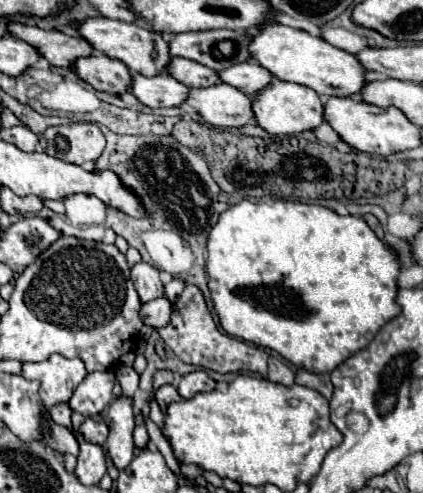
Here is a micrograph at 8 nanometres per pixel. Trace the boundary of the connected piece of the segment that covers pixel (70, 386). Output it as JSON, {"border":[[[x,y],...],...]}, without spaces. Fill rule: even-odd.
{"border":[[[52,354],[44,362],[22,364],[22,376],[26,380],[38,380],[42,404],[50,410],[54,404],[68,402],[74,388],[86,378],[86,368],[78,358],[64,358],[62,354]]]}

